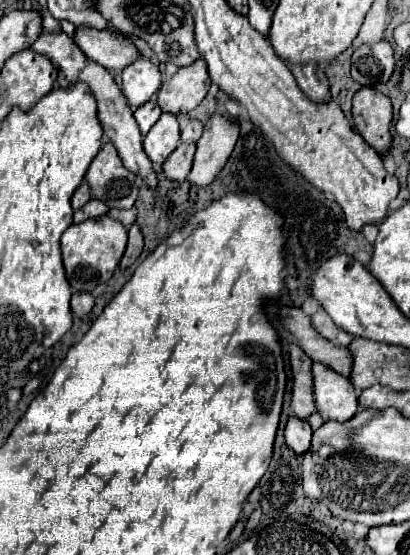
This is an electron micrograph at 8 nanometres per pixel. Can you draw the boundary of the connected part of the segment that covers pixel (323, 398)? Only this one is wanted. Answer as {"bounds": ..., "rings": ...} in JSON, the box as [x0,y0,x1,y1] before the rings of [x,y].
{"bounds":[313,362,359,422],"rings":[[[315,362],[313,364],[315,376],[315,402],[321,416],[327,416],[337,422],[351,420],[359,408],[359,394],[355,386],[337,374],[333,368]]]}

